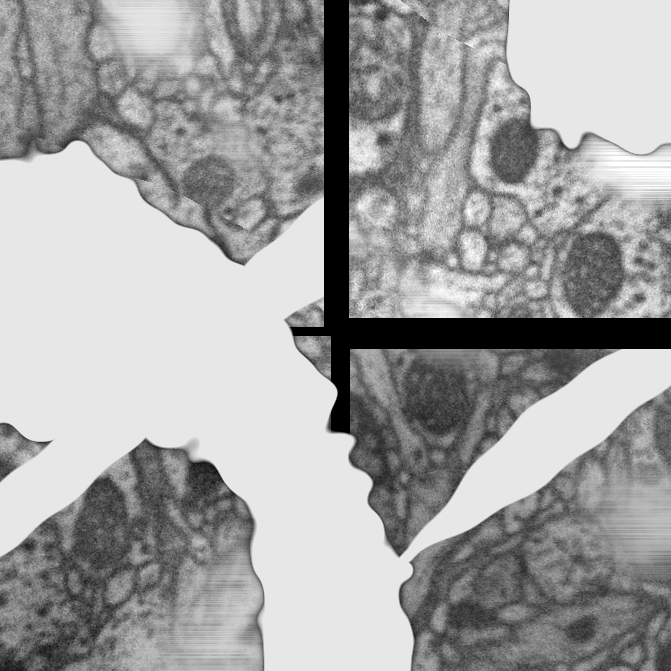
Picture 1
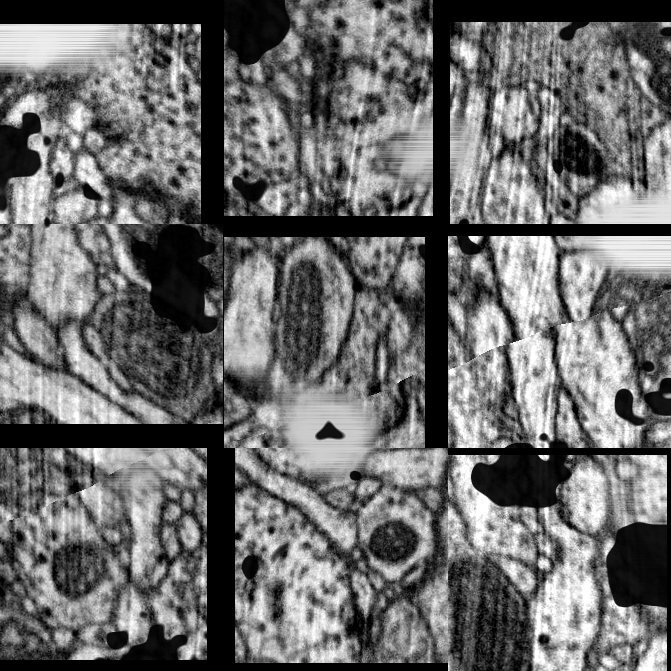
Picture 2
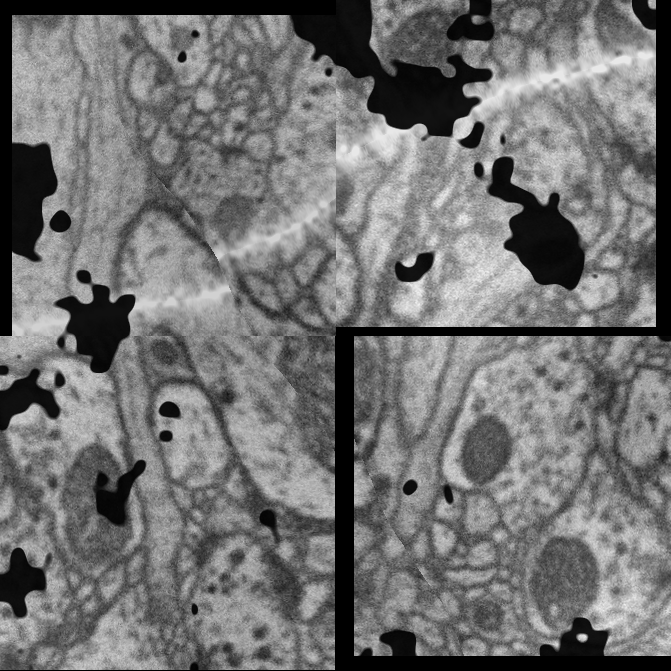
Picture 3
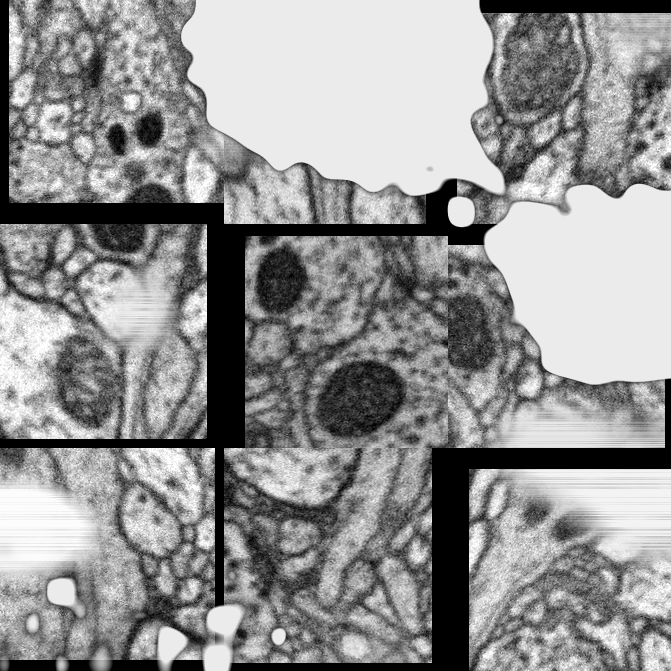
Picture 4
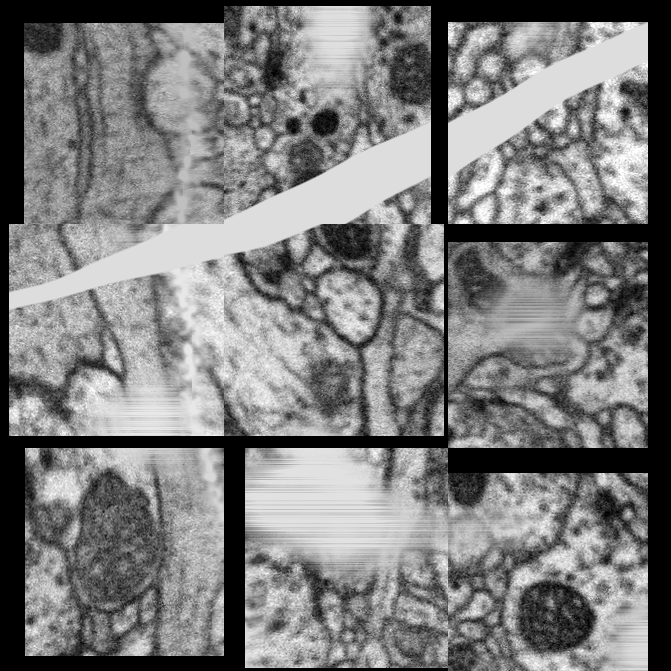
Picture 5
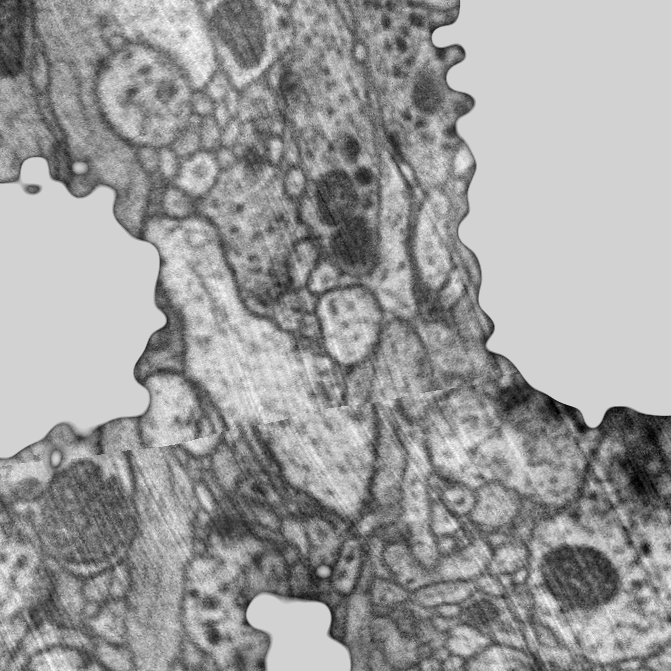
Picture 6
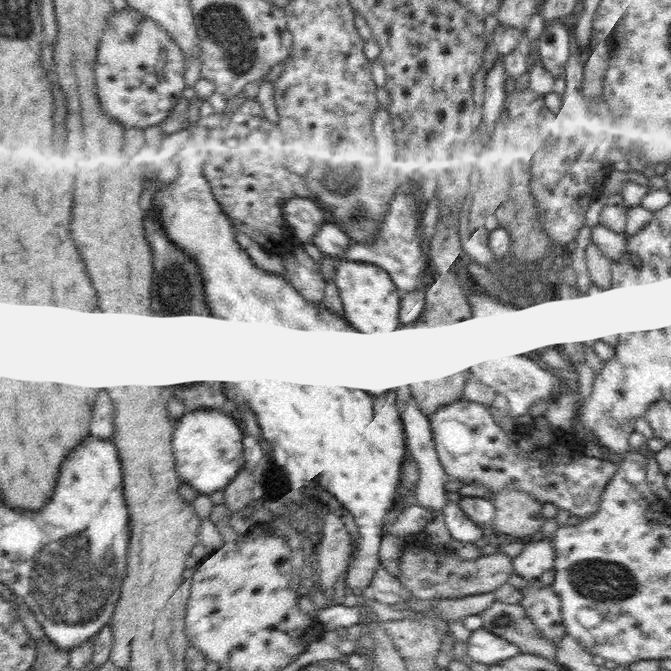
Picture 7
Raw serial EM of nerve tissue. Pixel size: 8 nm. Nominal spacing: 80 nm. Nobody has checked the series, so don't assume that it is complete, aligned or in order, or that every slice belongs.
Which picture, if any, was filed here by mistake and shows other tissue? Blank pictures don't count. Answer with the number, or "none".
2

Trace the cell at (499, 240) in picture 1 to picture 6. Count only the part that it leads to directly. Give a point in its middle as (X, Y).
(497, 506)

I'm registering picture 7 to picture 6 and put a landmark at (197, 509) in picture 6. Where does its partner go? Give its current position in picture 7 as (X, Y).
(194, 546)

